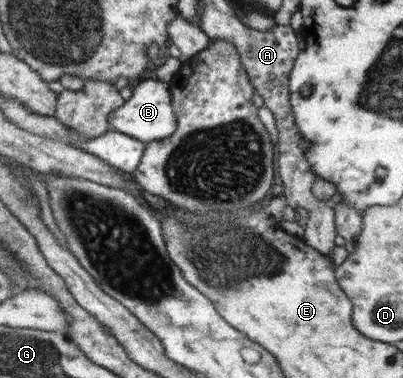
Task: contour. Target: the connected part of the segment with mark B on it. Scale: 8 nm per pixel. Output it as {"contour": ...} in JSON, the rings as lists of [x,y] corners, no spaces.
{"contour":[[[156,78],[144,79],[133,87],[130,97],[125,99],[124,104],[111,114],[108,125],[113,131],[148,143],[167,138],[175,130],[175,117],[170,105],[167,83],[162,83]]]}

